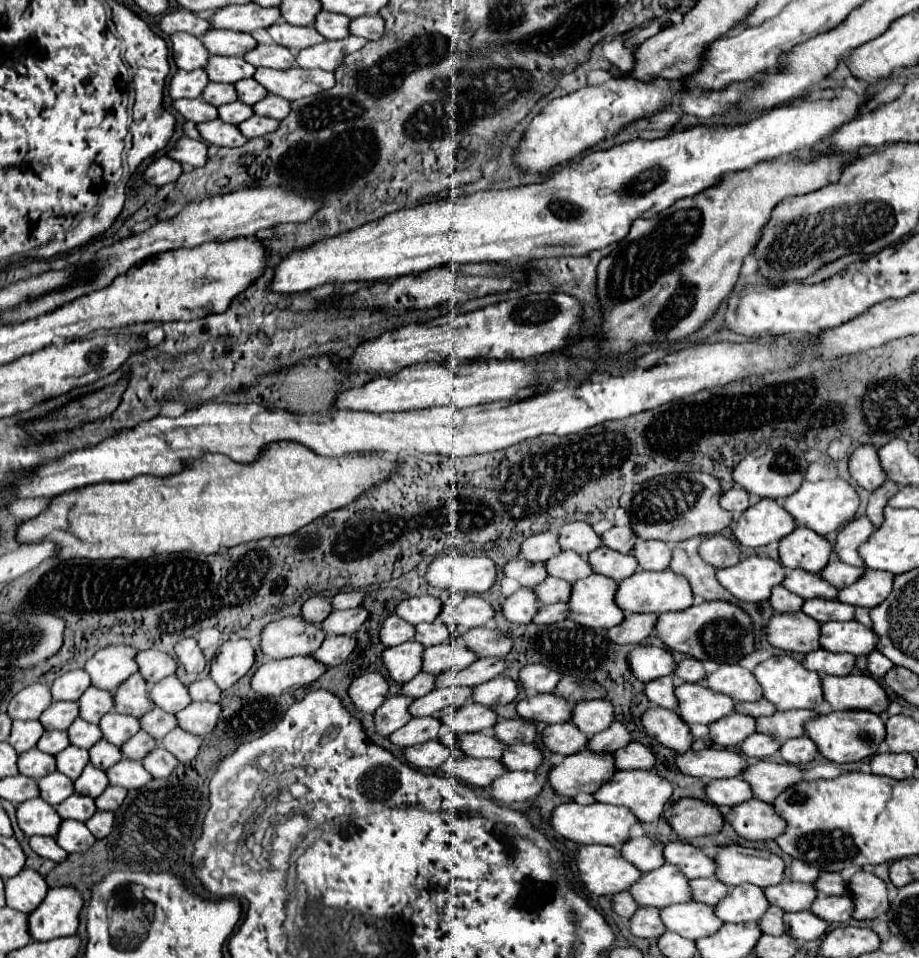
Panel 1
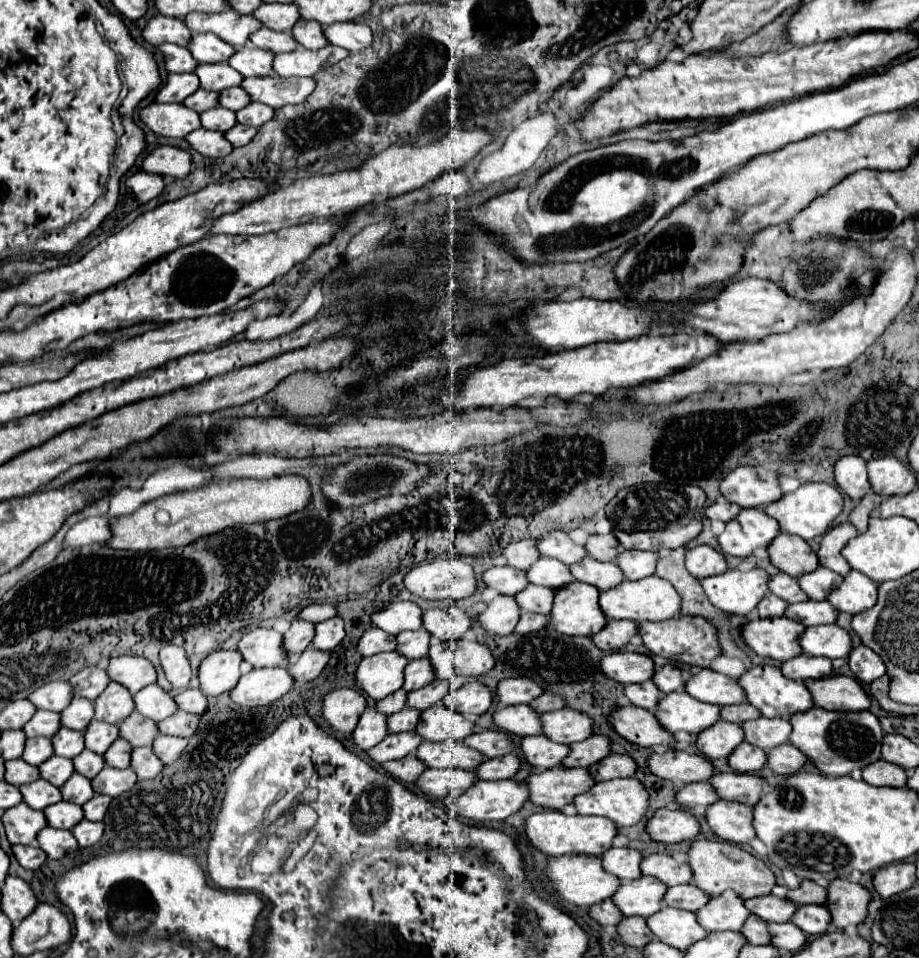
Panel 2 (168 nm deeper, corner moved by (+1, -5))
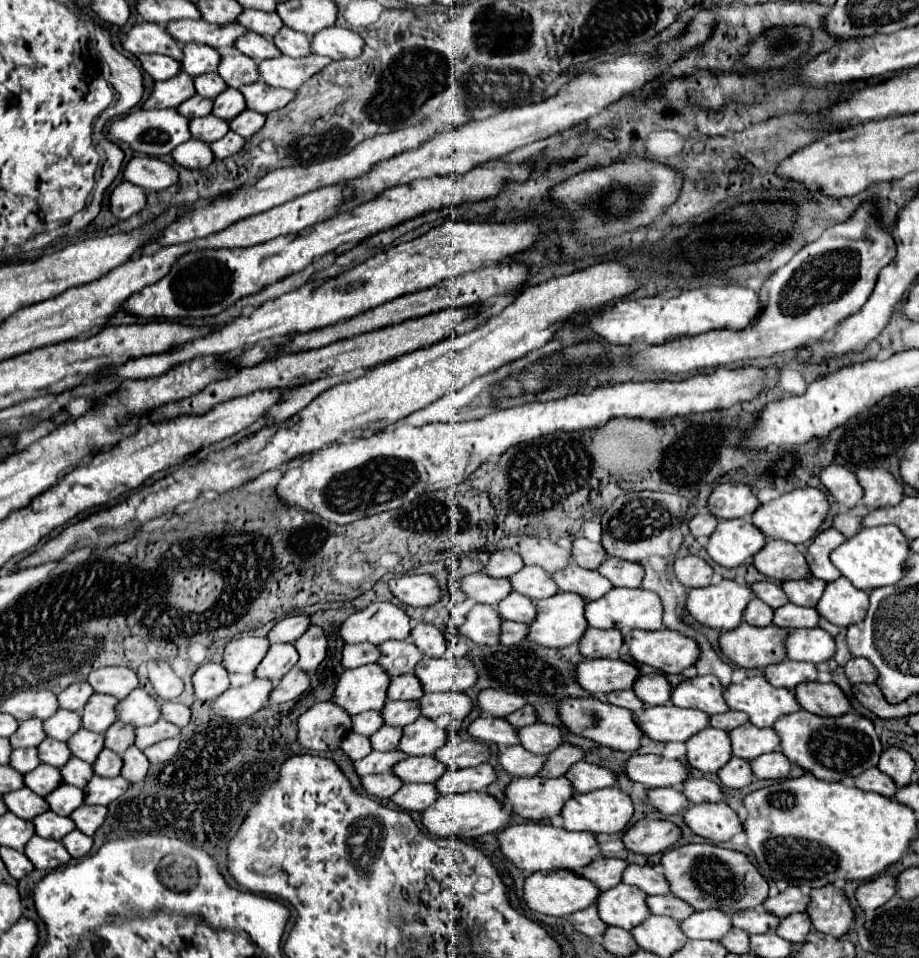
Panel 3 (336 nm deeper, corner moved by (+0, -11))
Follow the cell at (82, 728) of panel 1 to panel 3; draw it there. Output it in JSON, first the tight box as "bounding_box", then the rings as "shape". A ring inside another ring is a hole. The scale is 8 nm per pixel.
{"bounding_box":[39,737,71,767],"shape":[[[47,737],[39,747],[39,759],[47,765],[53,765],[53,767],[63,767],[69,759],[71,759],[71,749],[67,743],[63,741],[53,741],[51,737]]]}

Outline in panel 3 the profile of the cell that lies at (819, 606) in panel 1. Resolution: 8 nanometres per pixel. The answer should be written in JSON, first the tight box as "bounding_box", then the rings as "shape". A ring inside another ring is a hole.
{"bounding_box":[773,603,819,629],"shape":[[[787,603],[779,609],[775,609],[775,617],[773,623],[777,627],[791,627],[791,629],[813,629],[819,625],[819,613],[817,609],[811,607],[797,607],[793,603]]]}

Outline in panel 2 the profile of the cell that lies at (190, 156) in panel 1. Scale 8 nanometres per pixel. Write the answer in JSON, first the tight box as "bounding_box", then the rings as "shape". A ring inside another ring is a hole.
{"bounding_box":[140,147,190,179],"shape":[[[156,147],[148,153],[140,165],[140,171],[184,179],[190,173],[190,153],[178,147]]]}

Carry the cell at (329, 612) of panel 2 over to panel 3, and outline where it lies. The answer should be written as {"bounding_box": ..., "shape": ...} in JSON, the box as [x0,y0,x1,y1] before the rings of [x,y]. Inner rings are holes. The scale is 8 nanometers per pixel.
{"bounding_box":[269,615,311,643],"shape":[[[291,615],[291,617],[285,617],[283,621],[279,621],[279,623],[271,629],[269,639],[279,641],[279,643],[297,641],[297,639],[307,631],[309,625],[311,625],[309,615]]]}

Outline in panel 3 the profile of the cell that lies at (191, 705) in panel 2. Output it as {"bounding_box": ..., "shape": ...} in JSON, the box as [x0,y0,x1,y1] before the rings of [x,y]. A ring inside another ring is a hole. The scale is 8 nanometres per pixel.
{"bounding_box":[161,701,191,727],"shape":[[[167,701],[161,705],[161,713],[163,713],[163,719],[167,719],[175,725],[181,725],[181,727],[185,727],[187,721],[191,721],[191,707],[187,707],[183,703]]]}

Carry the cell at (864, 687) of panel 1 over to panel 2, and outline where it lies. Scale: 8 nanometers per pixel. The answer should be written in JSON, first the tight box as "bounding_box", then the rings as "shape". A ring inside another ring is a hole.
{"bounding_box":[804,675,870,711],"shape":[[[830,675],[826,679],[804,681],[816,707],[826,711],[864,711],[870,707],[870,697],[852,677]]]}

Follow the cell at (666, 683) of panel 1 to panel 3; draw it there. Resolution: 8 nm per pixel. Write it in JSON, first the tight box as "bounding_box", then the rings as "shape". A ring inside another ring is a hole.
{"bounding_box":[607,689,645,711],"shape":[[[633,689],[613,691],[613,693],[607,695],[607,701],[613,703],[613,705],[619,705],[619,707],[625,707],[629,711],[643,711],[645,709],[645,703],[635,695]]]}

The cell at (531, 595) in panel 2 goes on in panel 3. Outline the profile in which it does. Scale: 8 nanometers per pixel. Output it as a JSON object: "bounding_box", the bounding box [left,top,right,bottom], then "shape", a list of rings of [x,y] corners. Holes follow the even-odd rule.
{"bounding_box":[497,591,537,623],"shape":[[[513,591],[513,593],[509,593],[509,595],[497,605],[497,611],[501,613],[503,619],[519,621],[519,623],[531,623],[531,621],[535,621],[537,607],[535,607],[535,603],[533,603],[531,597]]]}

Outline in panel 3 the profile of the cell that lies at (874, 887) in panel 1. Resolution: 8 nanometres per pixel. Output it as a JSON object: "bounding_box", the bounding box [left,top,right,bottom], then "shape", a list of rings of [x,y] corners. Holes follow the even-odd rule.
{"bounding_box":[807,885,855,937],"shape":[[[833,885],[811,891],[811,905],[807,907],[807,913],[817,931],[833,937],[845,935],[855,921],[849,899]]]}

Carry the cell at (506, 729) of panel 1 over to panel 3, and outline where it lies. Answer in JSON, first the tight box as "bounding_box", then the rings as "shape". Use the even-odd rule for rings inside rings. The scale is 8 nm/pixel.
{"bounding_box":[435,739,491,769],"shape":[[[451,739],[441,749],[435,751],[435,757],[443,761],[449,769],[465,769],[487,763],[491,757],[491,749],[489,745],[475,739],[465,739],[465,741]]]}

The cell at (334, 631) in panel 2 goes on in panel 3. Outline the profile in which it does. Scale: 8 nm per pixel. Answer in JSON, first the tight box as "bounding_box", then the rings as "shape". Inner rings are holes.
{"bounding_box":[297,625,327,671],"shape":[[[311,625],[303,637],[297,639],[297,651],[299,651],[299,667],[307,671],[315,671],[317,665],[327,657],[327,637],[325,631],[317,625]]]}

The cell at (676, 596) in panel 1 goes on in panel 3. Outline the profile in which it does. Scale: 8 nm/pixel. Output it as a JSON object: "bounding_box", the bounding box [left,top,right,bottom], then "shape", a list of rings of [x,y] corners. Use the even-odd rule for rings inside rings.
{"bounding_box":[585,589,663,635],"shape":[[[611,589],[605,597],[589,601],[585,607],[585,617],[591,627],[597,629],[621,629],[623,635],[633,629],[657,631],[663,627],[663,603],[657,593],[647,589]]]}

